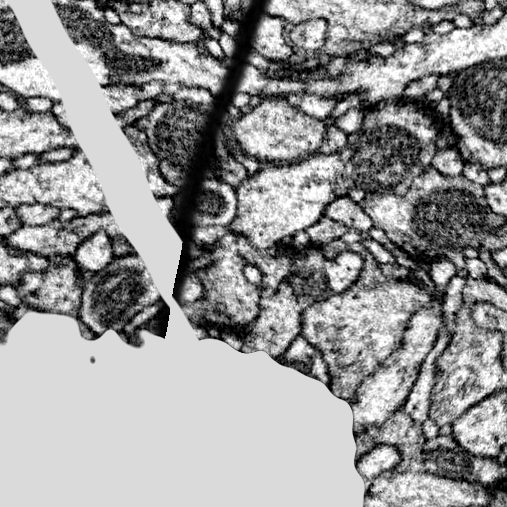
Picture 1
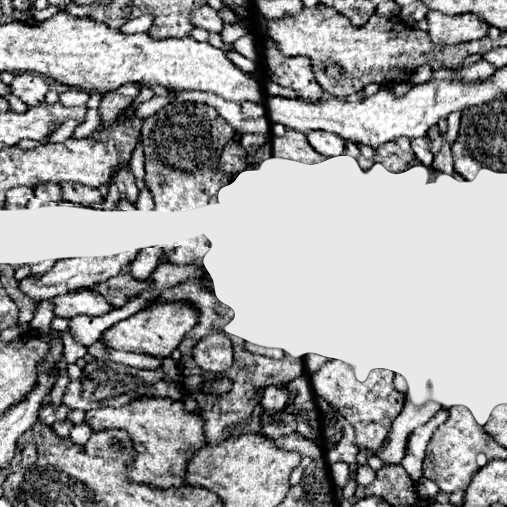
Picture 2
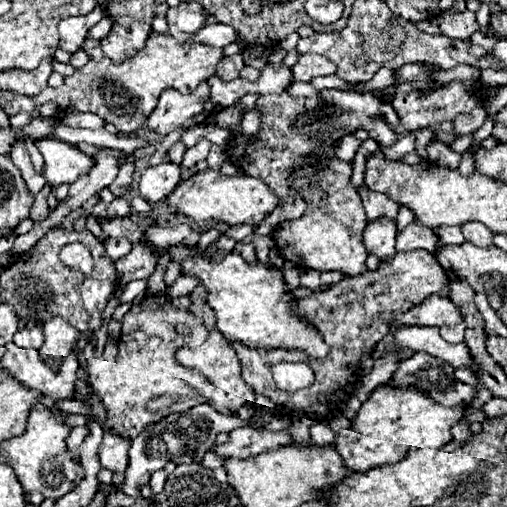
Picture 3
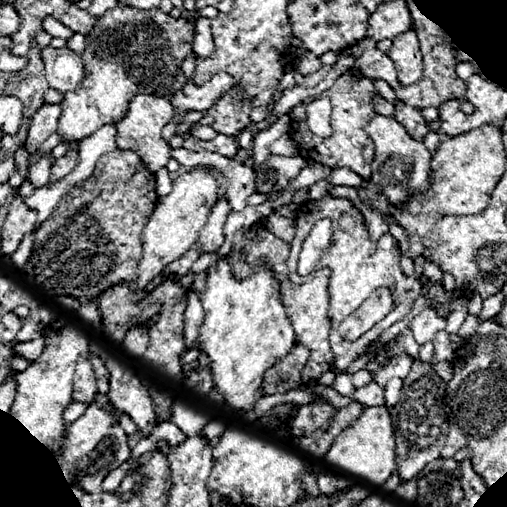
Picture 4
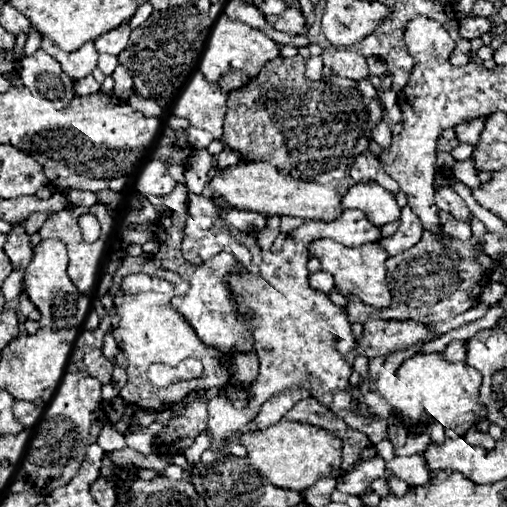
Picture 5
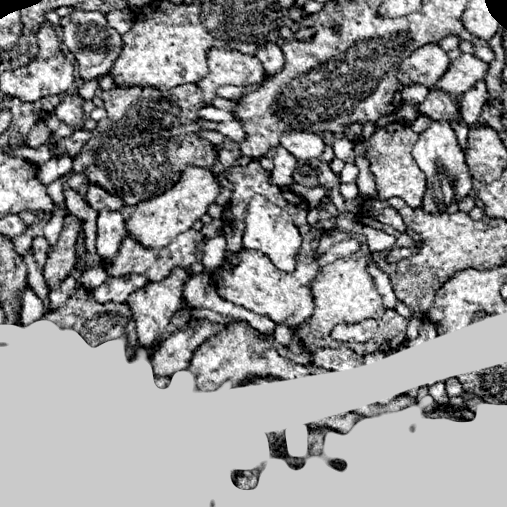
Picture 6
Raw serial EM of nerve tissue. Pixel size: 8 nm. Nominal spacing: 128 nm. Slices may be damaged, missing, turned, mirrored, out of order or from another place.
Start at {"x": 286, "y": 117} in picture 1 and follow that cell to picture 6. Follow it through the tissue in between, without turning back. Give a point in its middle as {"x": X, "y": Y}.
{"x": 158, "y": 221}

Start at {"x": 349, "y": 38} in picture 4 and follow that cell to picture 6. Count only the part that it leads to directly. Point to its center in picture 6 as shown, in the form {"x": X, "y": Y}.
{"x": 427, "y": 65}

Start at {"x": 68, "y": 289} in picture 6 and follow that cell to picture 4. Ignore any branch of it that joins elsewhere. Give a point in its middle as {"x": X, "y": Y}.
{"x": 102, "y": 376}

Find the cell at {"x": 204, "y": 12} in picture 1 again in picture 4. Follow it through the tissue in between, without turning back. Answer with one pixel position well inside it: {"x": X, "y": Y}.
{"x": 21, "y": 219}

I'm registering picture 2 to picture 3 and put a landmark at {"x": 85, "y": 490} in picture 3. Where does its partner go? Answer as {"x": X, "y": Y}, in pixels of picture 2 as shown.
{"x": 401, "y": 485}

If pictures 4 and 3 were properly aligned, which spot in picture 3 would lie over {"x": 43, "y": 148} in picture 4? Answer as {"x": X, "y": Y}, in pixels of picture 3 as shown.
{"x": 258, "y": 49}

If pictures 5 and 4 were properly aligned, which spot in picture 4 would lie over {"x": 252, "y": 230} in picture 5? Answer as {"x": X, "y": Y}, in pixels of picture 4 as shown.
{"x": 207, "y": 259}

